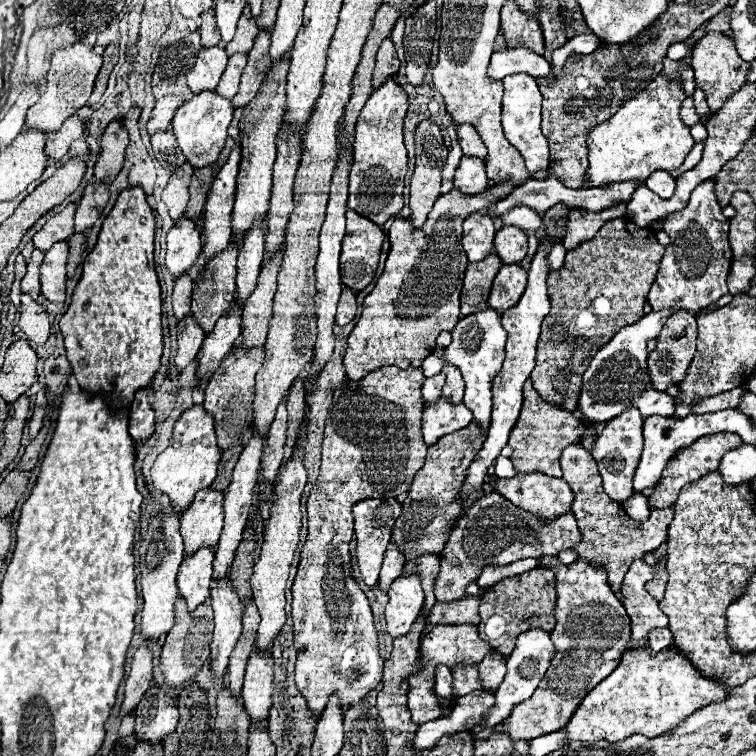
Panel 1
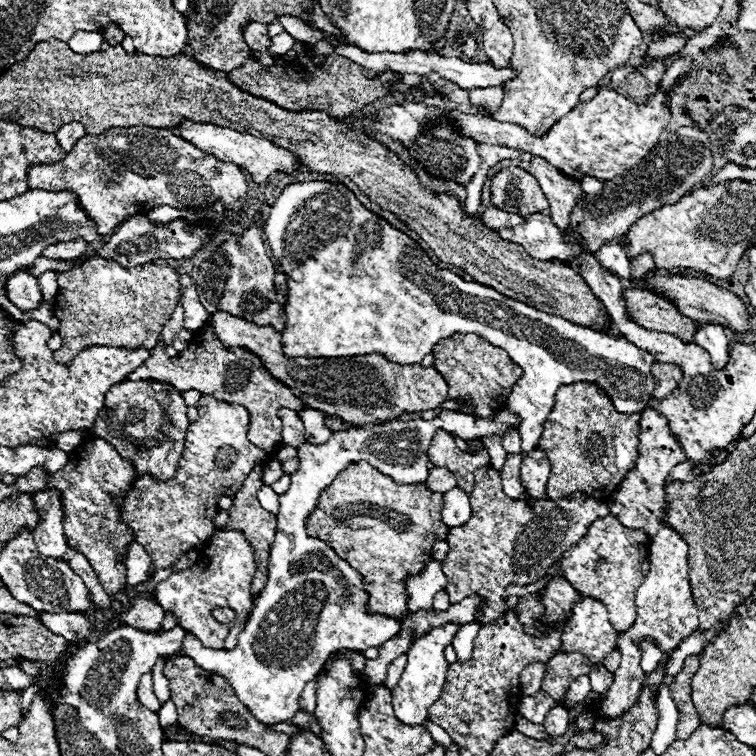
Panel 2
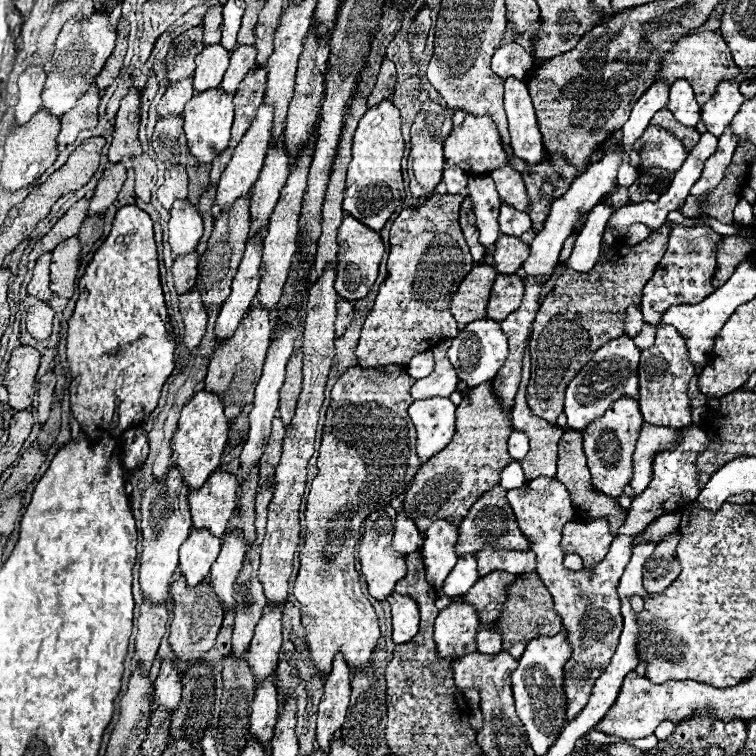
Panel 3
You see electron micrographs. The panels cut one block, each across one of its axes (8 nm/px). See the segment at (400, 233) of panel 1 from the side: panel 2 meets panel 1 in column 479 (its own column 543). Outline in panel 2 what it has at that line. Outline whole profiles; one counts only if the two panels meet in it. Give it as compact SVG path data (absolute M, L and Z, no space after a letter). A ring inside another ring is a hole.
M508 166L492 178L492 204L524 218L548 208L548 200L540 190L538 180L516 166Z

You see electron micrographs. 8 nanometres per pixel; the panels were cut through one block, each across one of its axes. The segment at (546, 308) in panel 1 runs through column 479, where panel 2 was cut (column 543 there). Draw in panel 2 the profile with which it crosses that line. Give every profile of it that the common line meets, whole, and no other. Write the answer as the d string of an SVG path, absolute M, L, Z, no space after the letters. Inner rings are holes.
M540 448L530 450L524 456L524 464L520 466L520 480L522 480L524 496L528 500L544 500L548 476L550 476L550 464L548 464L546 454Z

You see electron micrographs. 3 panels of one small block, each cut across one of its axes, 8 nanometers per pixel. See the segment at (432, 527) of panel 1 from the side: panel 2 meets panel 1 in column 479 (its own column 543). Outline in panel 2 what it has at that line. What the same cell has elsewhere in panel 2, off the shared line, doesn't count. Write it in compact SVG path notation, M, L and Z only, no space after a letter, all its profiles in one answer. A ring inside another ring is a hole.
M594 384L562 386L556 392L554 408L544 422L538 448L550 460L550 478L546 496L570 498L578 492L608 502L616 492L620 480L636 466L638 460L638 420L640 414L620 414L608 396Z

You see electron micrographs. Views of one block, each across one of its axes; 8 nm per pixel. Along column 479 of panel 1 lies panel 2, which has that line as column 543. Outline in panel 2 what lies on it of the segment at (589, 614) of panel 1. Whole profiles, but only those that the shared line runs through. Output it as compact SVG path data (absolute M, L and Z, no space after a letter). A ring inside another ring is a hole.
M520 720L516 724L516 730L528 738L534 738L534 740L544 740L546 738L546 732L544 732L544 726L542 724L532 724L532 722L524 722Z

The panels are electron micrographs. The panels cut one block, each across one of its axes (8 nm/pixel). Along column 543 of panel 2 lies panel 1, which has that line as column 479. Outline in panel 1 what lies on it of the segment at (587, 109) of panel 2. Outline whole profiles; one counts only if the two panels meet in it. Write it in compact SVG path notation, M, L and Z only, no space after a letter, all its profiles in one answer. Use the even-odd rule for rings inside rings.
M460 124L460 126L456 128L456 132L458 132L458 142L460 142L464 154L468 154L468 156L480 156L480 158L484 158L484 156L488 154L484 142L480 140L478 132L476 132L472 126Z

